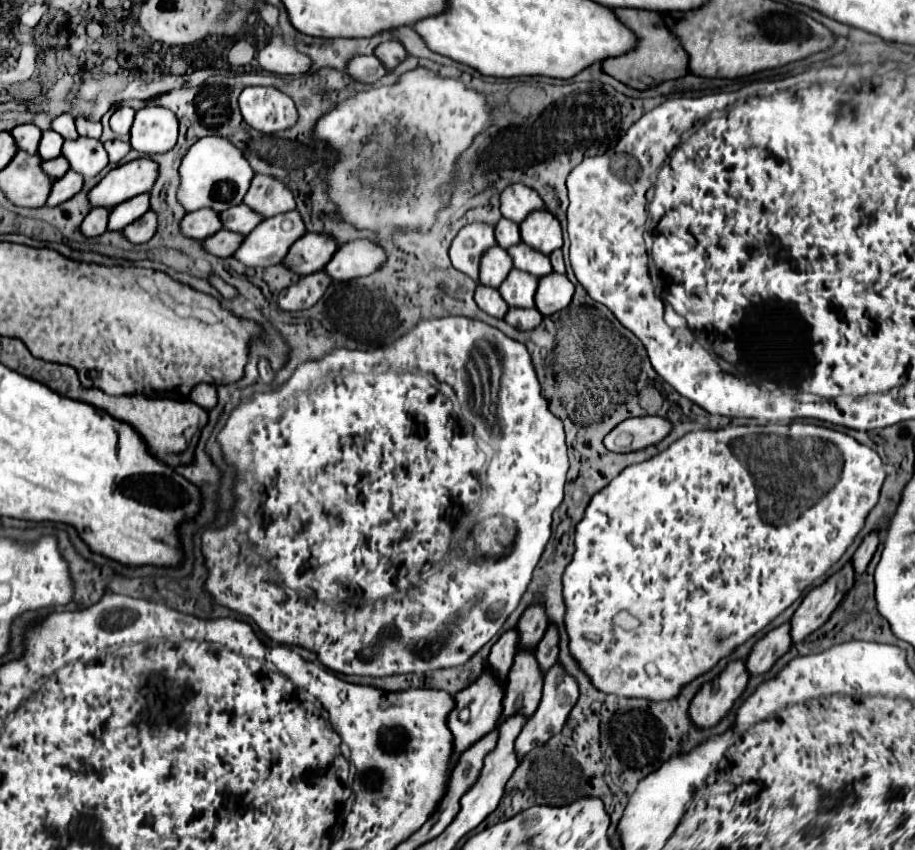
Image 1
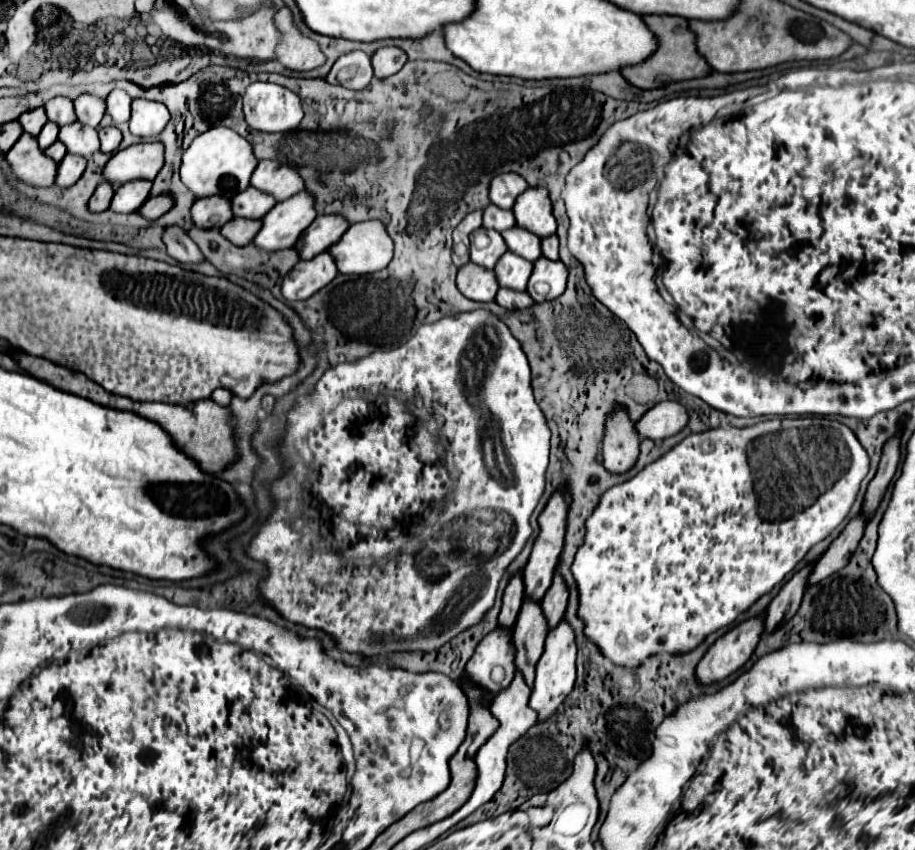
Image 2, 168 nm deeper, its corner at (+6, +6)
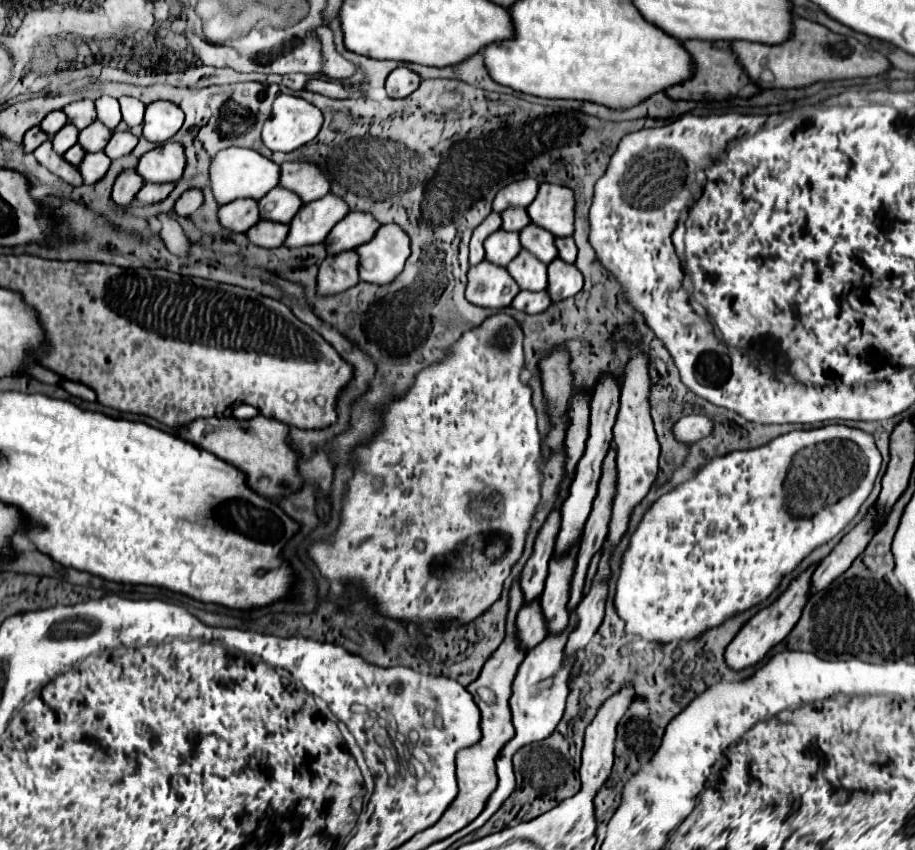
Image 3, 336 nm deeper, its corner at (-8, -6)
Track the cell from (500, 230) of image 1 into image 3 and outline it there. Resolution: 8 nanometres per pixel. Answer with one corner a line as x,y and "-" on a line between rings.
507,208
503,214
503,230
513,230
513,232
521,232
531,220
527,216
527,210
525,208

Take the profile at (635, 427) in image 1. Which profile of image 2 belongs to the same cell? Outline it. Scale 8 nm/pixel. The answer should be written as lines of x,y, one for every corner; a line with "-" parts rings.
659,402
635,422
635,430
641,438
663,440
677,434
687,424
687,410
679,402

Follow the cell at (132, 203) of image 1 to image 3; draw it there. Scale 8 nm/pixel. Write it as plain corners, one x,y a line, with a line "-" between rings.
147,182
147,184
139,190
137,198
143,200
143,202
147,202
147,204
157,204
157,202
165,200
173,188
175,188
175,182
165,182
165,184

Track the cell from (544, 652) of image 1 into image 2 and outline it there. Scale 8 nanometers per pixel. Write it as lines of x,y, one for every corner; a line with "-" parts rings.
555,576
553,588
549,588
549,596
545,596
545,600
541,600
541,610
547,620
549,630
557,628
557,624
563,620
567,598
569,598
569,592
565,588
565,582
561,580
561,576

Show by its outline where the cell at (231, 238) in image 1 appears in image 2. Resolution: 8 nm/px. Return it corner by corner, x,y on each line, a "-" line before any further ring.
233,218
229,220
225,226
219,228
221,236
225,236
231,244
235,246
247,246
253,236
257,234
257,230
261,228
259,220
241,220
241,218

